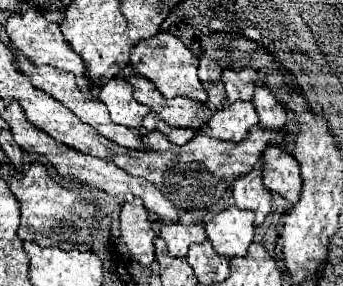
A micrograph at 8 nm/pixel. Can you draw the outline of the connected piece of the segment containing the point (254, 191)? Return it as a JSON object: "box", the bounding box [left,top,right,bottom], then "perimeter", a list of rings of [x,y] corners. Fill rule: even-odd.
{"box":[232,168,272,226],"perimeter":[[[254,168],[252,172],[248,172],[242,178],[238,178],[234,182],[234,186],[232,186],[232,194],[234,194],[234,202],[236,202],[238,208],[252,210],[256,214],[254,226],[260,226],[264,222],[264,218],[272,210],[272,206],[270,206],[272,204],[272,196],[264,188],[262,174],[260,174],[258,168]]]}

